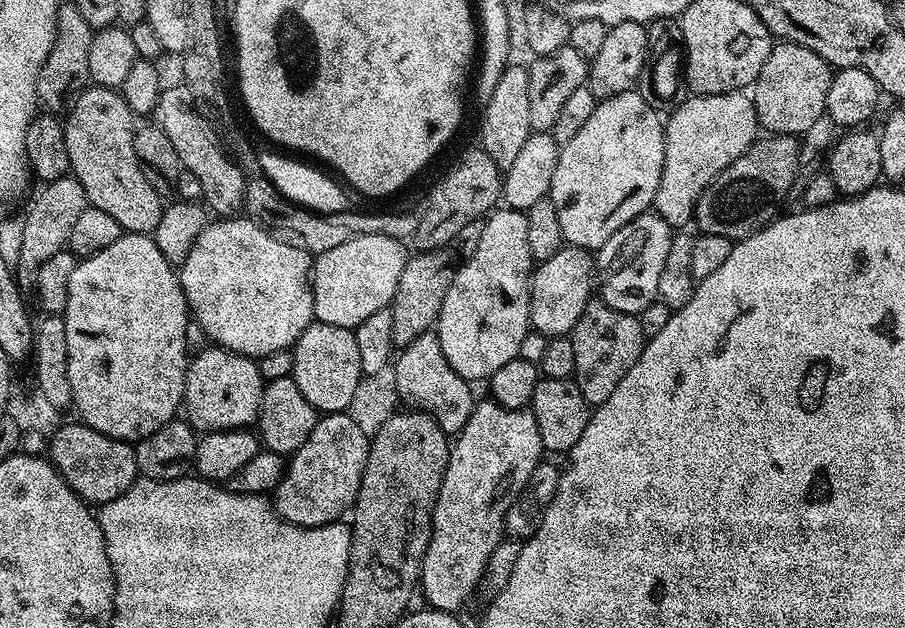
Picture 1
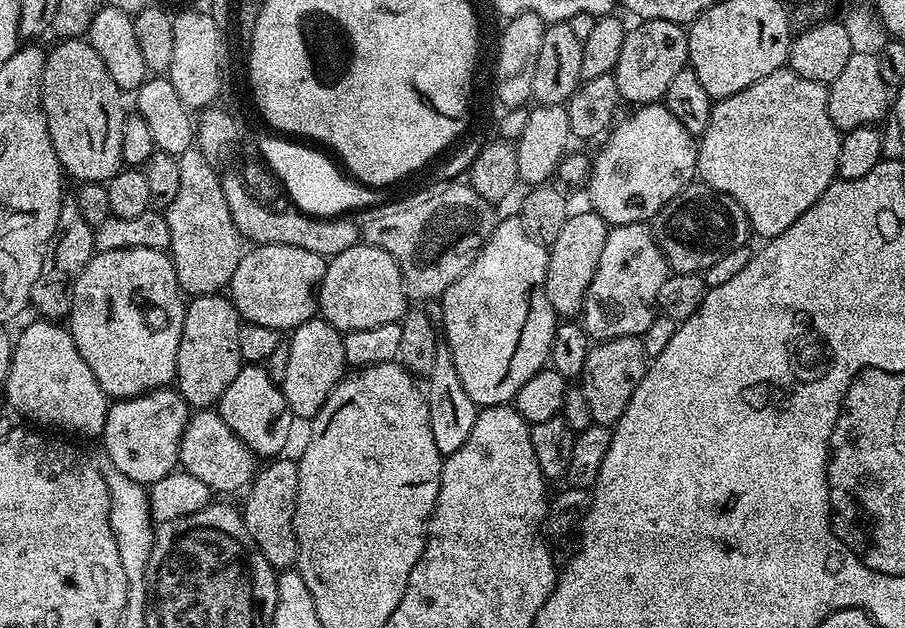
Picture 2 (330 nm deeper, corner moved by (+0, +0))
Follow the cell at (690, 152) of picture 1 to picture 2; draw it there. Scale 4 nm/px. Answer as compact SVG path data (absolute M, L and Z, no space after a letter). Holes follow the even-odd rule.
M785 66L774 70L774 74L766 74L766 78L758 78L754 86L746 86L746 90L738 90L738 94L730 94L726 99L713 103L710 122L704 133L698 137L696 171L703 183L710 185L714 190L725 192L748 211L748 227L755 235L757 232L758 235L764 236L763 238L771 238L794 226L794 222L798 222L798 218L802 218L802 214L806 214L806 210L810 210L810 206L814 206L814 202L818 202L818 198L822 198L822 194L830 187L832 181L837 179L836 167L841 135L840 129L834 126L828 113L828 88L818 82L810 82L810 78L794 74L791 68Z

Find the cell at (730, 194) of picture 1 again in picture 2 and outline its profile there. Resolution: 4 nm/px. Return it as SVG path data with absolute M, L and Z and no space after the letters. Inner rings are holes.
M703 182L686 185L673 200L666 202L666 206L662 206L662 210L658 210L658 214L652 217L650 227L652 236L662 250L669 269L673 273L698 272L702 274L710 266L714 266L714 262L718 262L718 258L722 258L722 254L730 254L730 250L745 247L749 243L748 236L750 237L748 211L725 192L714 190Z

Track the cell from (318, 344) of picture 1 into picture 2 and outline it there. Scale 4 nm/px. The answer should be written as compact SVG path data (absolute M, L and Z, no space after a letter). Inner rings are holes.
M315 316L293 329L289 339L288 370L280 385L295 419L311 420L315 417L329 393L343 379L347 365L343 342L343 335L320 316Z

